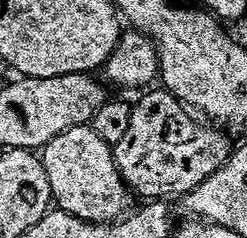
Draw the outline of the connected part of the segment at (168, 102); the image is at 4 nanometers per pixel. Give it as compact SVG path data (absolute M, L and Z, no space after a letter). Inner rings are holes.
M152 87L140 95L132 105L130 127L126 127L122 139L112 146L116 167L129 190L133 194L141 193L144 199L160 199L168 195L164 193L189 193L226 160L230 144L216 127L196 129L192 133L193 114L167 89Z

